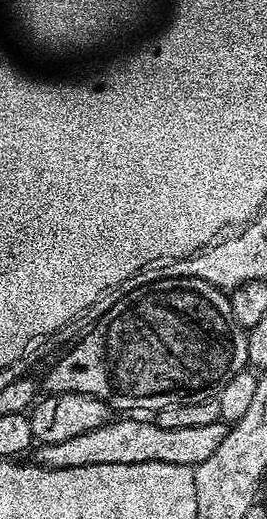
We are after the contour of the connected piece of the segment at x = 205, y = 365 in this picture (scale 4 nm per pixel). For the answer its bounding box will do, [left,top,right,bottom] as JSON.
[42,277,248,411]

